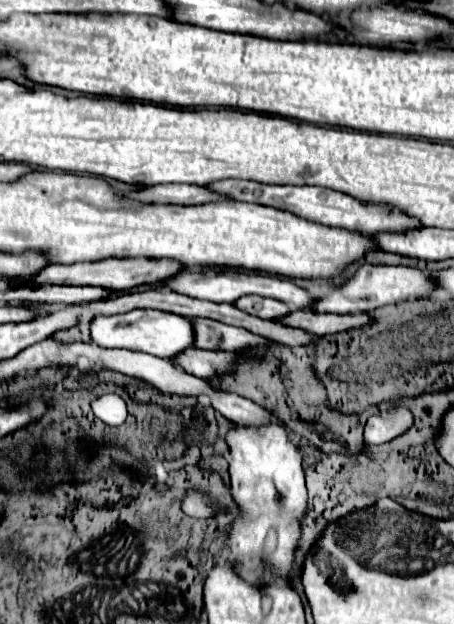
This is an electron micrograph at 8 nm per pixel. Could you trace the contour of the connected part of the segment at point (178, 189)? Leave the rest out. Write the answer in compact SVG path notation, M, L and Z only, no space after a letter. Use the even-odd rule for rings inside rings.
M158 184L144 188L140 192L132 192L128 196L142 202L158 202L158 204L208 204L208 202L230 200L230 196L194 184Z

